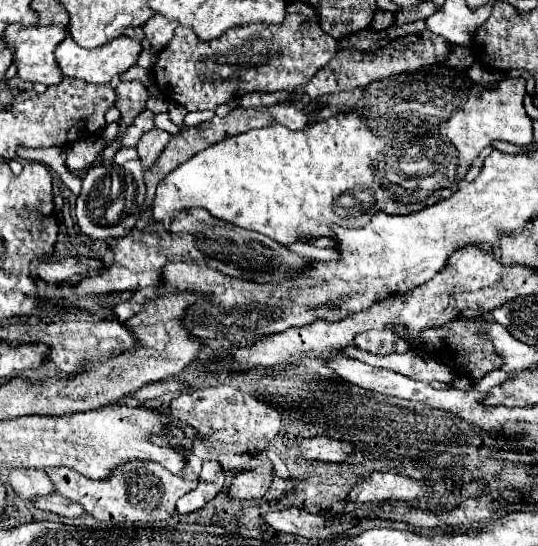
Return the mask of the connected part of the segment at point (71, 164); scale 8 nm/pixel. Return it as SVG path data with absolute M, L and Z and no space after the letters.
M102 135L80 139L66 147L66 165L70 171L86 169L98 159L100 151L104 151L104 149L106 149L106 141Z

